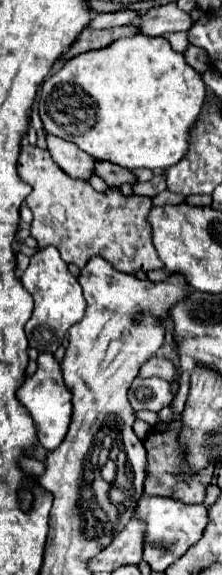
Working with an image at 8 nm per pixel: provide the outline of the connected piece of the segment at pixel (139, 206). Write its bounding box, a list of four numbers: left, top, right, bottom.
[19,145,163,273]

